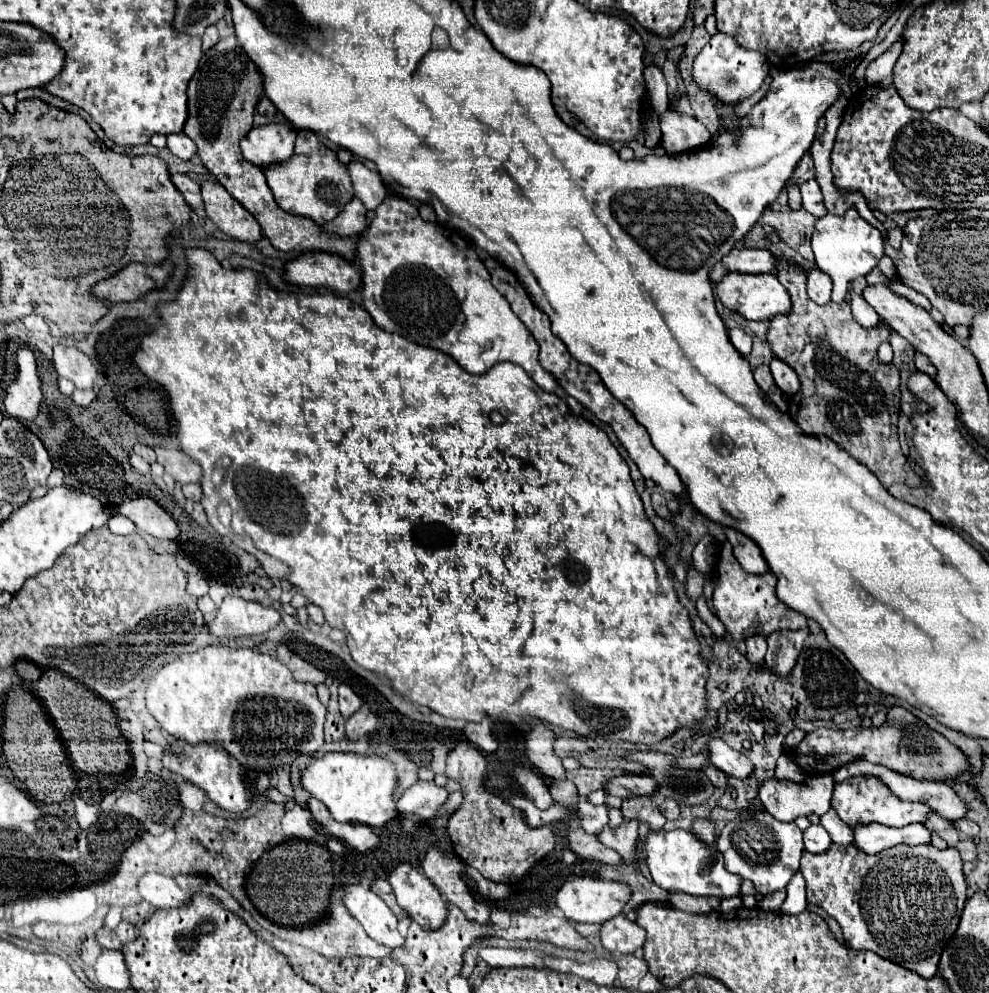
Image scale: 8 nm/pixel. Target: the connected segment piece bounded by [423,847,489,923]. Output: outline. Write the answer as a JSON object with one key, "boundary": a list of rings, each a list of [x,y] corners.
{"boundary":[[[433,847],[423,859],[423,871],[427,879],[441,891],[445,901],[457,905],[469,919],[477,923],[489,921],[489,905],[473,899],[467,883],[461,879],[461,863],[455,857],[447,857]]]}

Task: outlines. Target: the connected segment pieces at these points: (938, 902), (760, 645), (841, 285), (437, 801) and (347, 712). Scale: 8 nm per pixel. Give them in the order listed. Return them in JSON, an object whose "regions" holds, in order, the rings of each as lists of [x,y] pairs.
{"regions":[[[[831,843],[829,851],[819,855],[805,851],[801,873],[807,881],[807,901],[837,919],[849,947],[875,951],[921,977],[937,975],[943,945],[957,931],[967,899],[957,849],[897,845],[877,855],[865,855],[853,845]]],[[[765,637],[747,639],[747,641],[745,641],[745,647],[747,647],[747,659],[749,659],[749,663],[761,665],[761,663],[763,663],[763,657],[765,657],[765,651],[767,651]]],[[[849,207],[843,215],[831,215],[827,213],[825,217],[817,219],[815,223],[815,233],[811,239],[813,253],[815,253],[815,263],[821,271],[827,271],[829,277],[833,279],[833,289],[831,301],[841,303],[847,294],[847,283],[855,277],[865,277],[873,267],[877,267],[879,259],[885,255],[883,253],[883,233],[869,225],[855,207]]],[[[433,781],[415,783],[411,789],[405,789],[401,799],[397,801],[397,809],[401,813],[415,813],[423,819],[435,817],[437,809],[443,805],[443,787]]],[[[341,685],[339,687],[339,709],[341,709],[341,715],[343,717],[351,717],[357,707],[361,707],[361,699],[353,693],[353,689],[349,685]]]]}

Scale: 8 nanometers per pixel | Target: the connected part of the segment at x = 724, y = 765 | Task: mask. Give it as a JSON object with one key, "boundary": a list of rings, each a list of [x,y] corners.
{"boundary":[[[713,737],[707,741],[707,753],[709,753],[709,763],[717,769],[721,769],[727,775],[735,775],[735,777],[749,777],[753,773],[753,765],[749,763],[749,759],[745,759],[745,755],[741,755],[739,751],[733,751],[723,739]]]}

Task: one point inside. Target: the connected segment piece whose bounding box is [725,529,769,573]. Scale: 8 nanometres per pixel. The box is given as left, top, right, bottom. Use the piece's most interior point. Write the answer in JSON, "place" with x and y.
{"place":[748,554]}

